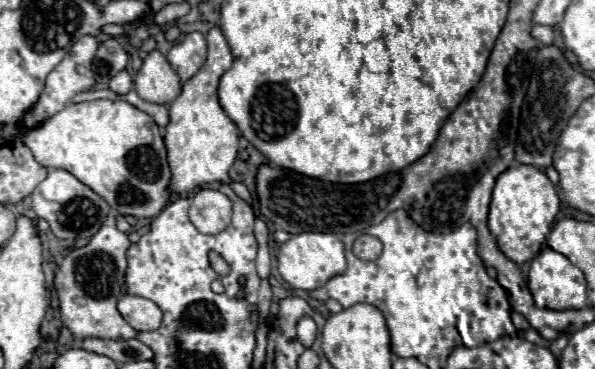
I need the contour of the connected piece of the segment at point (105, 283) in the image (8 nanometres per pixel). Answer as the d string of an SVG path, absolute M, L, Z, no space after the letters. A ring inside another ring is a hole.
M108 216L102 228L90 238L88 246L72 250L60 264L54 284L60 296L62 322L78 342L86 338L136 338L136 330L120 316L116 308L118 298L124 294L128 246L128 236L116 228L116 218Z

